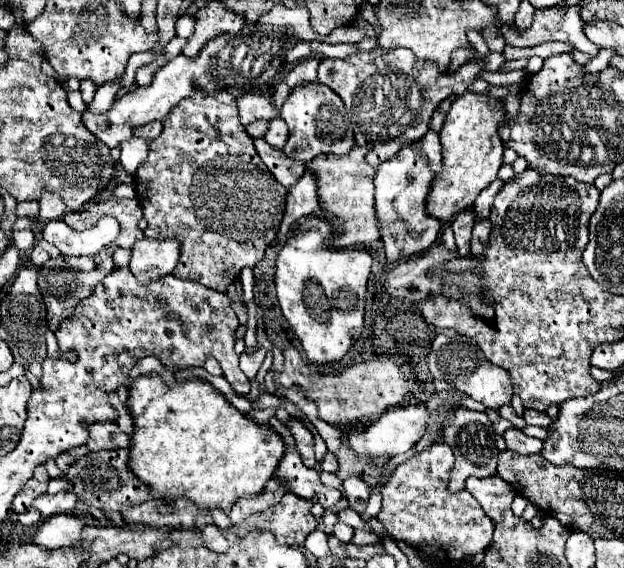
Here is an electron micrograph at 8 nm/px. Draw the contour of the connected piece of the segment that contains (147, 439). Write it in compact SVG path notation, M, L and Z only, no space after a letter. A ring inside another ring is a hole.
M145 374L145 376L139 376L131 382L131 390L129 390L129 406L131 406L131 416L133 416L133 424L135 424L135 432L131 434L131 460L129 460L129 466L131 470L137 474L139 480L143 480L147 486L151 486L151 490L155 490L155 496L159 498L169 498L171 502L177 498L177 496L185 496L189 500L193 500L199 508L223 508L225 512L229 512L231 504L239 498L249 498L257 492L263 490L263 486L267 484L267 480L273 478L275 470L277 470L277 464L281 460L281 456L285 454L285 442L283 438L269 426L269 424L259 424L259 422L253 422L251 418L247 418L243 412L239 412L233 404L229 404L225 400L225 396L213 388L213 384L209 384L207 380L203 378L197 378L197 380L187 380L187 382L175 382L173 386L167 386L163 382L163 378L159 374Z

